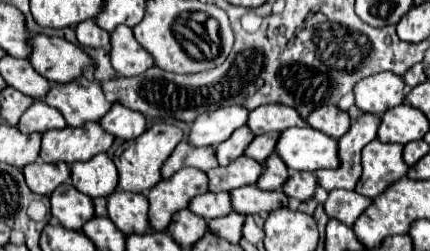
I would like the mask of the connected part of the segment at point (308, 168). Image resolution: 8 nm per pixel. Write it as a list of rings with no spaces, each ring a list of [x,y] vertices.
[[[311,126],[283,130],[283,134],[279,134],[275,152],[291,170],[299,172],[315,172],[321,168],[339,166],[337,140],[317,132]]]

